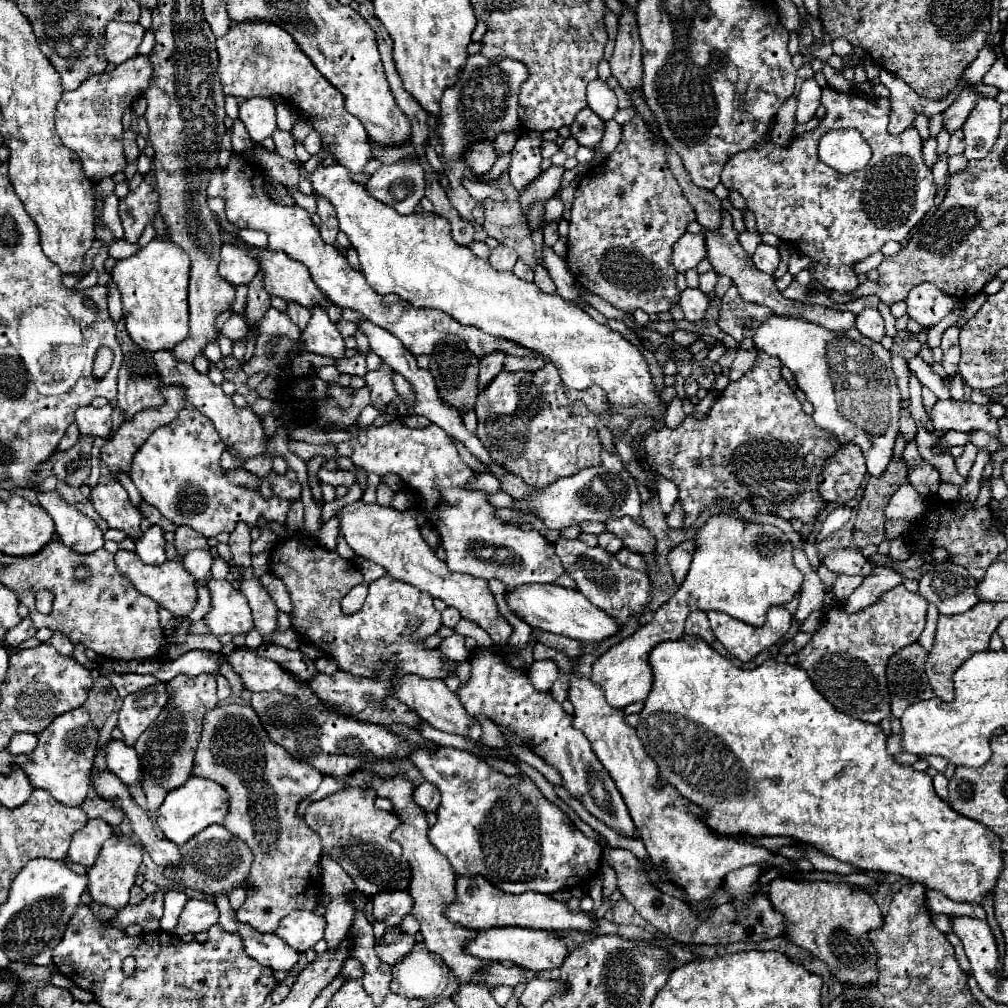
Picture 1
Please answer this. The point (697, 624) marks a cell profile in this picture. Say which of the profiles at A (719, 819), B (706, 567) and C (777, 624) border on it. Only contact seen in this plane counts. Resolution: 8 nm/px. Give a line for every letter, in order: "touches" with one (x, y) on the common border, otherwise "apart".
A: touches (699, 638)
B: touches (688, 616)
C: touches (710, 626)

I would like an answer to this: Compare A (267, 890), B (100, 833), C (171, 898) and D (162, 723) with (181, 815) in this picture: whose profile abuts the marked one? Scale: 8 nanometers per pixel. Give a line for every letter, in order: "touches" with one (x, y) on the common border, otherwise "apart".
A: touches (223, 788)
B: apart
C: apart
D: touches (169, 791)

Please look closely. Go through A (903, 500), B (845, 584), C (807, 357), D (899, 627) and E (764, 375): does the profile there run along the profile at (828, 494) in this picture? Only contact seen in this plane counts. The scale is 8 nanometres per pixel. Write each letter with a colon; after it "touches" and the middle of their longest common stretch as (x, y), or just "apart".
A: apart
B: apart
C: touches (858, 451)
D: apart
E: touches (820, 474)

